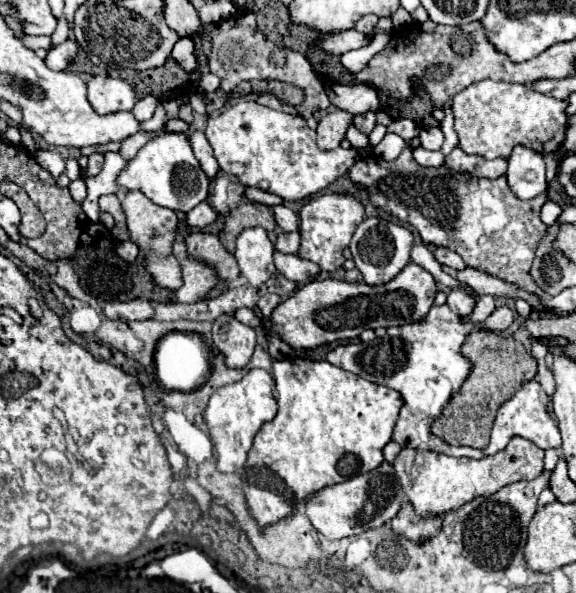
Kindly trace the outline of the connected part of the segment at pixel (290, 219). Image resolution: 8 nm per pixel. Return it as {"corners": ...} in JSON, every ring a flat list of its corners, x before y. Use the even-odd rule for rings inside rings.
{"corners":[[272,206,274,212,274,220,276,224,284,230,284,232,294,232,298,230,298,216,286,208,286,206]]}

